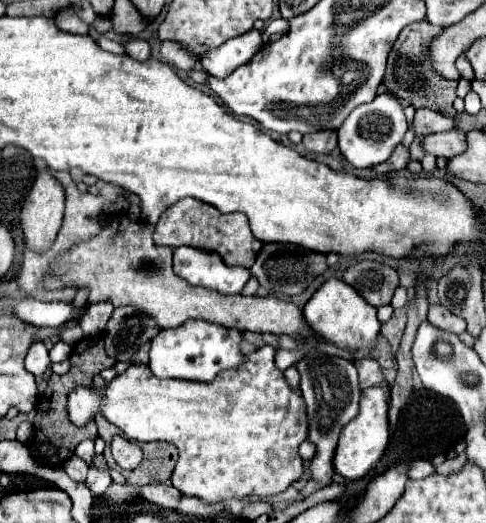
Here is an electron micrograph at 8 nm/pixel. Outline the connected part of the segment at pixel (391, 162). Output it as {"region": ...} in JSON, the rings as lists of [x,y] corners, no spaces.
{"region":[[[399,143],[397,149],[393,151],[393,155],[391,155],[385,163],[381,163],[381,165],[377,165],[377,167],[373,167],[373,169],[375,169],[375,173],[385,175],[385,173],[399,171],[399,169],[407,167],[407,163],[409,163],[409,149],[407,149],[403,143]]]}

